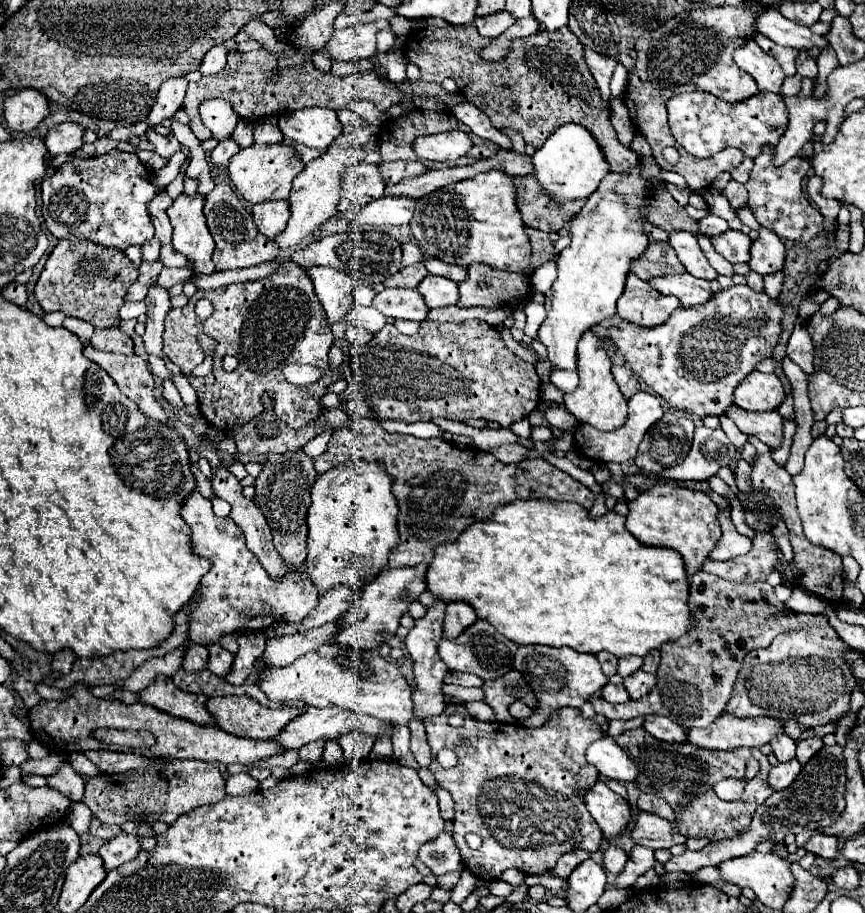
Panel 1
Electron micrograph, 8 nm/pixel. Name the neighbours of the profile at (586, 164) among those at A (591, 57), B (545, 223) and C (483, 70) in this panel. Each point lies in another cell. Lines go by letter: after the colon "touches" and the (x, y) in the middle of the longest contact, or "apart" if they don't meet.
A: apart
B: touches (552, 197)
C: touches (589, 131)

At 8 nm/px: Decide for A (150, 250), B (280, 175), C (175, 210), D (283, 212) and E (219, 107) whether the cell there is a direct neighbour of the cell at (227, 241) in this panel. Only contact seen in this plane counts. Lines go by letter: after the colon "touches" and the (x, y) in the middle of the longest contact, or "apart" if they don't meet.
A: apart
B: touches (234, 189)
C: touches (210, 233)
D: touches (259, 230)
E: apart

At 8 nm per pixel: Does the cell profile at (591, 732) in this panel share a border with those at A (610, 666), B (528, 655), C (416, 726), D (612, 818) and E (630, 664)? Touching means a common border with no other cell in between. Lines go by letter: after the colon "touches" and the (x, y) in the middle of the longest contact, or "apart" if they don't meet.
A: apart
B: touches (550, 717)
C: touches (427, 743)
D: touches (595, 822)
E: apart

